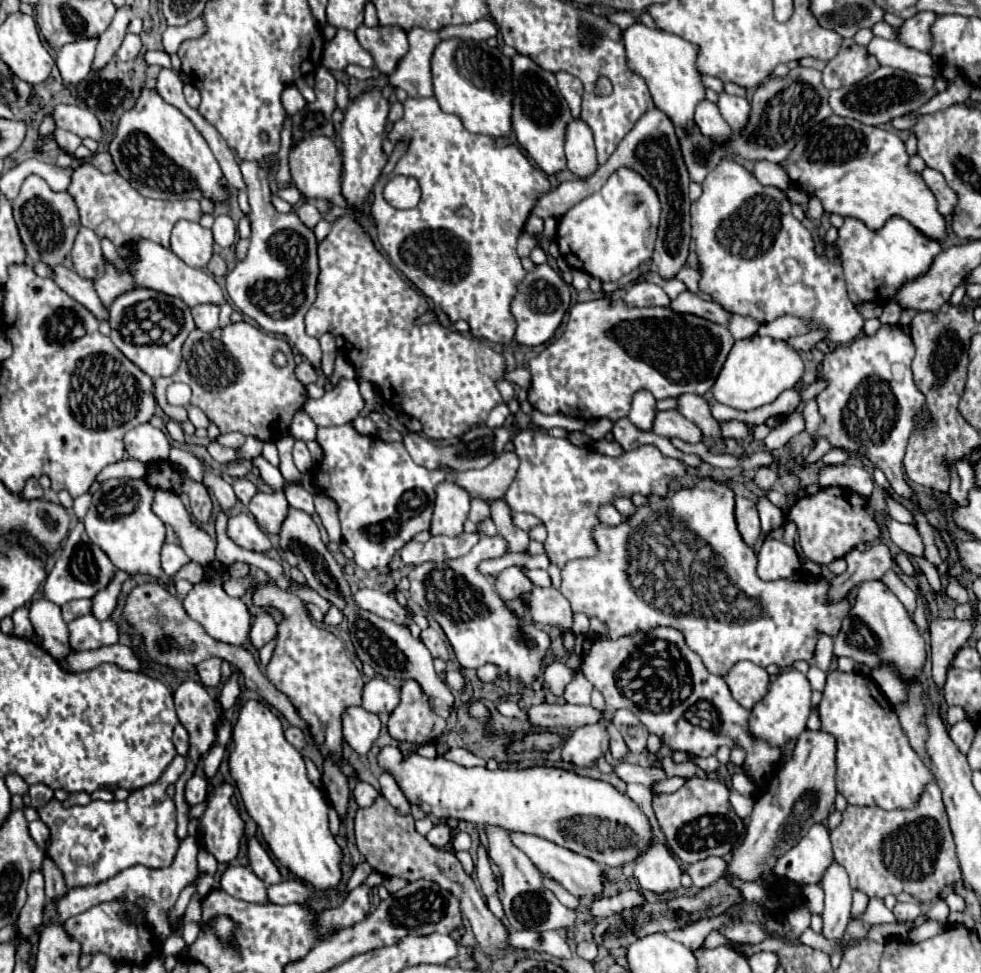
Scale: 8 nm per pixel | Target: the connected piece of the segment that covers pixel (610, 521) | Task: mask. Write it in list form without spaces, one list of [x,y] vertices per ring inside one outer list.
[[[601,505],[601,509],[597,511],[597,517],[601,523],[607,523],[607,525],[615,525],[615,523],[621,523],[621,513],[613,507],[613,505]]]

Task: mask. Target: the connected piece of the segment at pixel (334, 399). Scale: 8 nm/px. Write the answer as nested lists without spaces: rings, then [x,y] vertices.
[[[341,379],[339,385],[327,391],[321,399],[307,399],[305,405],[307,415],[317,425],[345,425],[363,409],[363,397],[355,381]]]

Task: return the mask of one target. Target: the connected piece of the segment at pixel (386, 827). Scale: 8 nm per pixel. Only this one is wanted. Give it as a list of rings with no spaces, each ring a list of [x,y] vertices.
[[[379,797],[371,807],[359,809],[355,815],[355,837],[357,849],[365,855],[367,863],[383,877],[401,877],[405,881],[427,879],[439,883],[443,889],[459,895],[463,903],[465,919],[469,919],[475,939],[481,947],[509,947],[505,943],[507,927],[489,911],[485,899],[479,895],[473,879],[463,871],[459,859],[451,851],[433,847],[423,835],[415,831],[415,819],[401,815],[385,797]]]

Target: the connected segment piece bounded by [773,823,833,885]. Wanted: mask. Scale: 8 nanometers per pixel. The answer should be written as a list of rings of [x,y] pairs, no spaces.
[[[817,823],[787,855],[783,855],[783,859],[779,859],[773,873],[799,885],[819,883],[831,863],[833,851],[829,831],[825,825]]]

